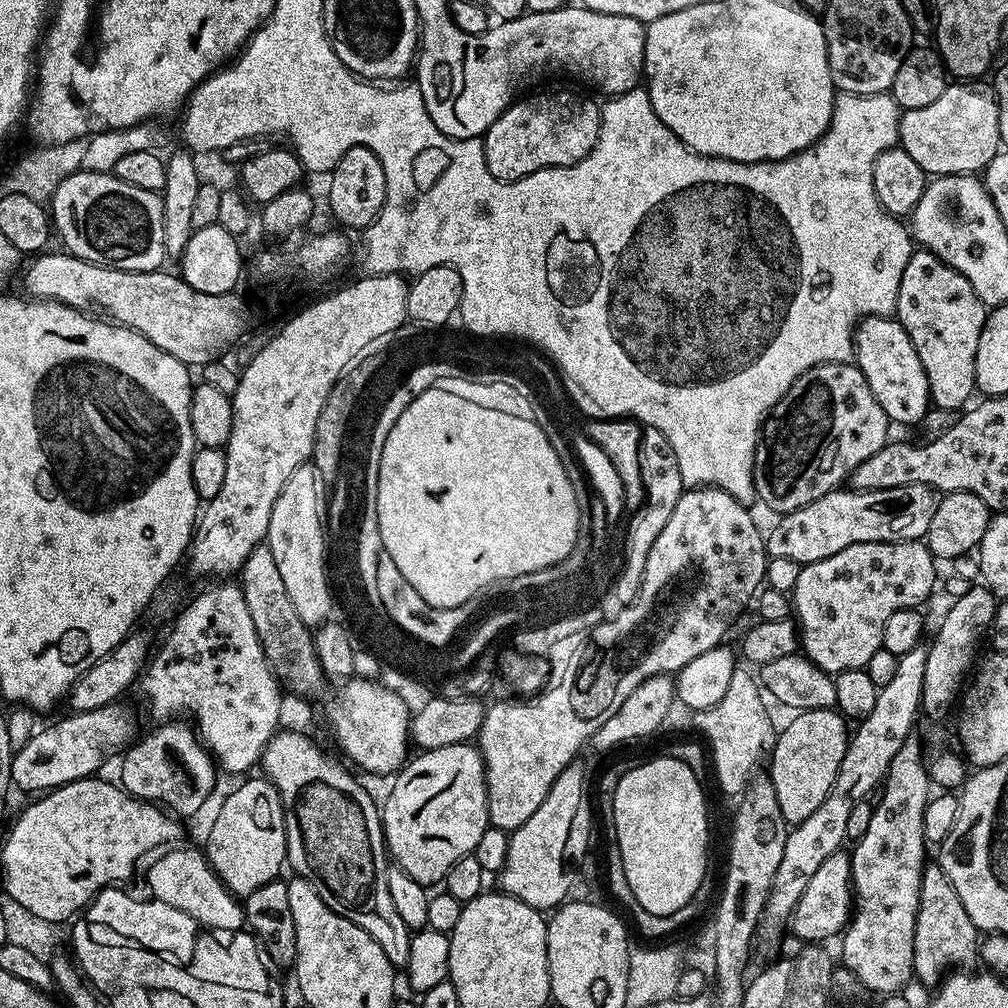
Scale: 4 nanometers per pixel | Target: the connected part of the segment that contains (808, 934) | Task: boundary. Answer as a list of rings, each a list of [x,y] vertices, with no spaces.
[[[847,851],[830,854],[814,878],[806,885],[802,898],[798,898],[796,909],[792,912],[790,932],[800,942],[824,942],[827,936],[839,937],[843,933],[854,911],[854,893],[852,891],[852,862]]]

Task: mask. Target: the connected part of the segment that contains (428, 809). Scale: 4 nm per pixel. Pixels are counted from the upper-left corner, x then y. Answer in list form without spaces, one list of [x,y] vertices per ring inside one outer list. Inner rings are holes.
[[[465,742],[462,744],[451,744],[450,746],[442,746],[441,748],[429,748],[421,751],[420,756],[413,755],[411,759],[405,763],[399,772],[395,773],[392,789],[388,792],[384,804],[382,800],[382,823],[384,830],[384,842],[387,849],[387,855],[394,861],[395,867],[406,870],[406,874],[410,874],[410,878],[414,878],[414,882],[425,886],[439,885],[443,881],[445,874],[450,870],[450,866],[454,866],[454,862],[458,862],[458,858],[463,856],[471,856],[478,846],[478,838],[482,838],[482,834],[488,827],[488,791],[486,790],[486,774],[484,773],[484,759],[480,757],[480,749],[475,743]]]

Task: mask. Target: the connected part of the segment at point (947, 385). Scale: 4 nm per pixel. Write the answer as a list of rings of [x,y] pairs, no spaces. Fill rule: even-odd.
[[[913,251],[910,262],[906,262],[906,270],[902,270],[902,282],[898,286],[895,319],[910,334],[910,342],[914,342],[914,350],[918,350],[918,362],[922,362],[922,370],[926,370],[928,394],[931,403],[937,408],[963,409],[971,396],[976,392],[976,367],[974,358],[978,354],[978,338],[984,327],[986,305],[974,294],[974,286],[958,270],[954,270],[946,262],[942,262],[933,252]]]

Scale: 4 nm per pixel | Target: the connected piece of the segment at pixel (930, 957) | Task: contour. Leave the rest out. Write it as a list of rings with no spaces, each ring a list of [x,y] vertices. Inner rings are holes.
[[[938,862],[925,863],[922,874],[922,886],[918,898],[918,918],[914,930],[914,966],[915,979],[924,984],[936,986],[941,983],[957,966],[968,966],[978,956],[978,929],[970,922],[954,882],[946,878],[946,870]]]

